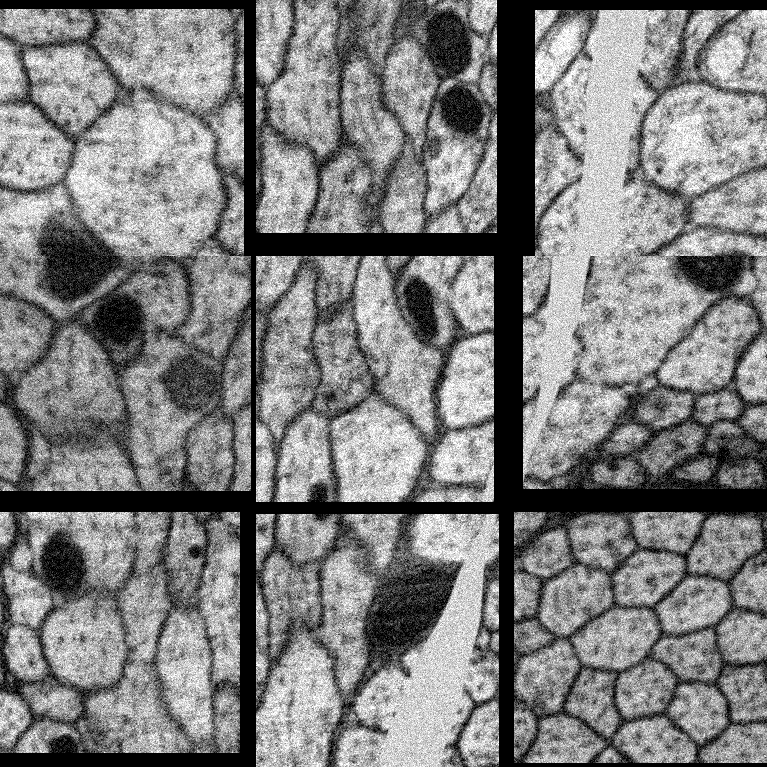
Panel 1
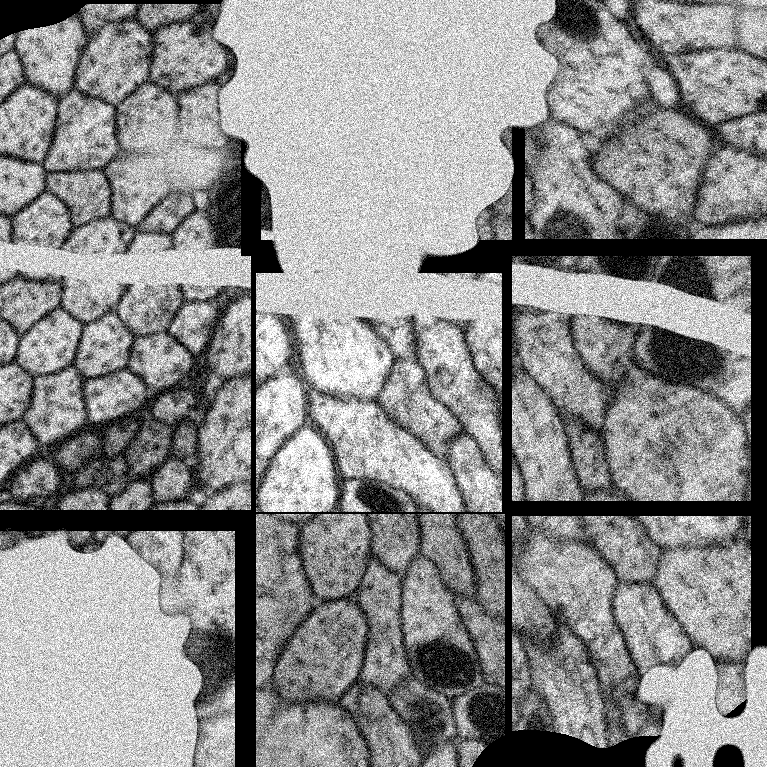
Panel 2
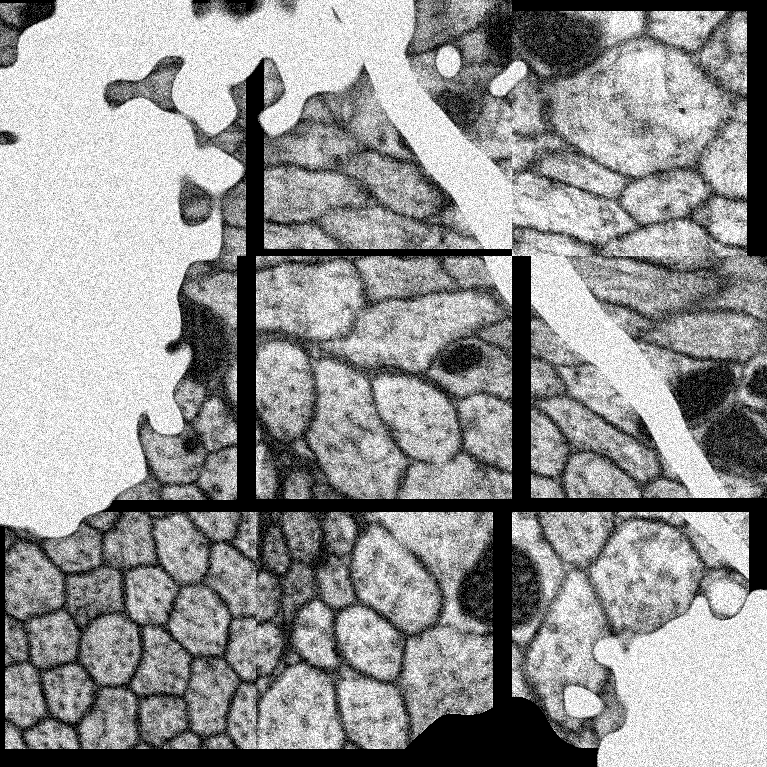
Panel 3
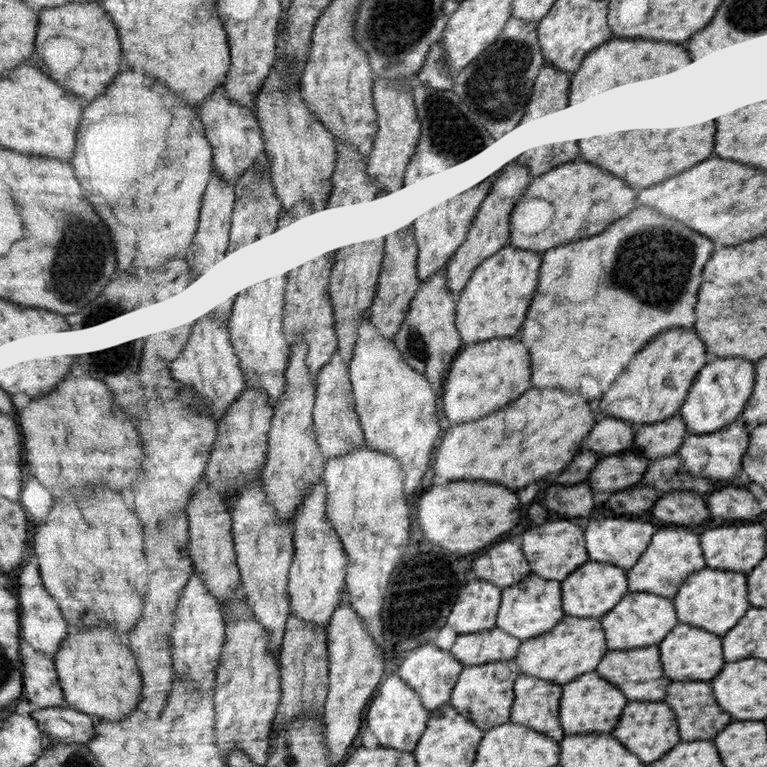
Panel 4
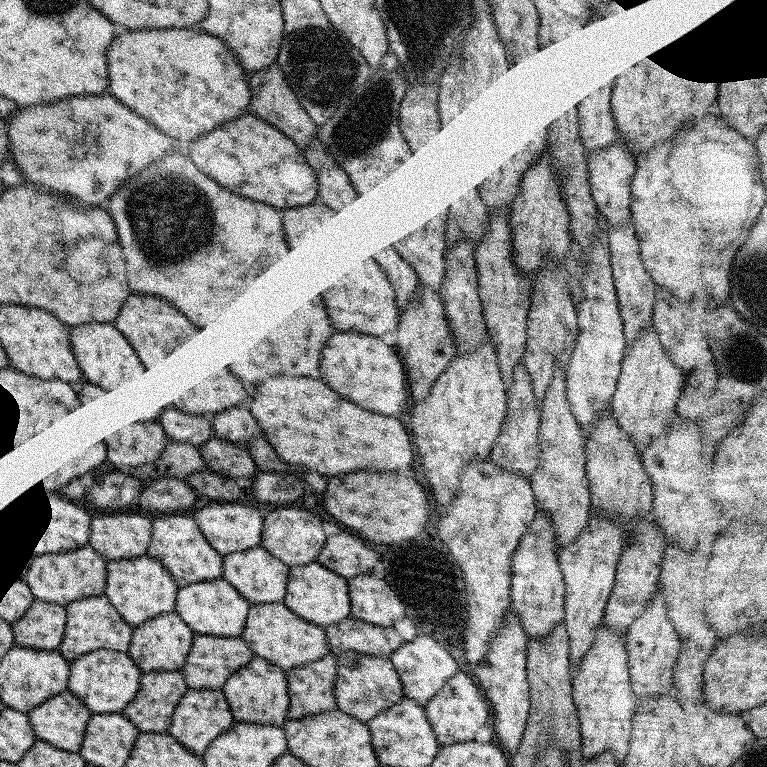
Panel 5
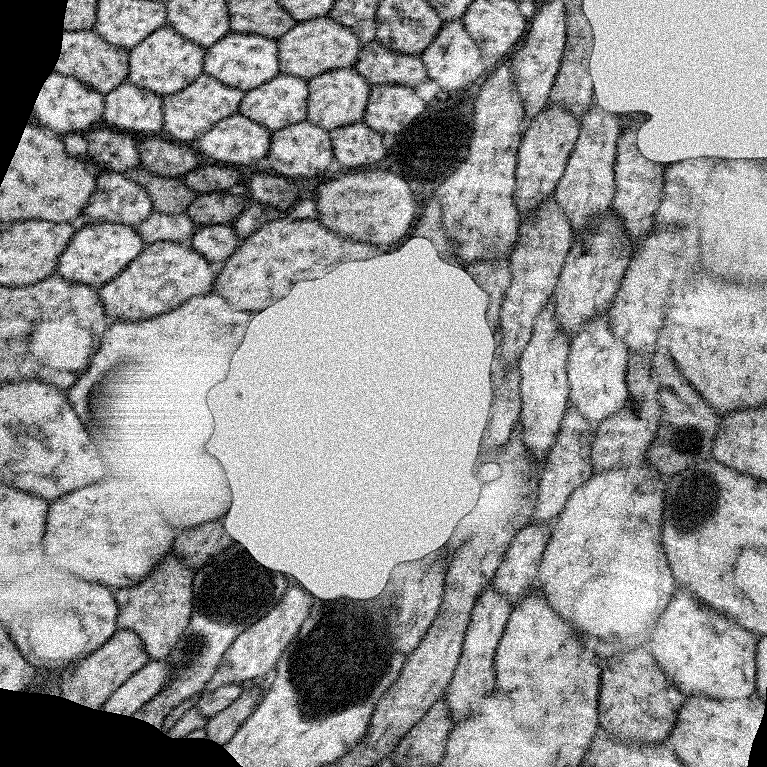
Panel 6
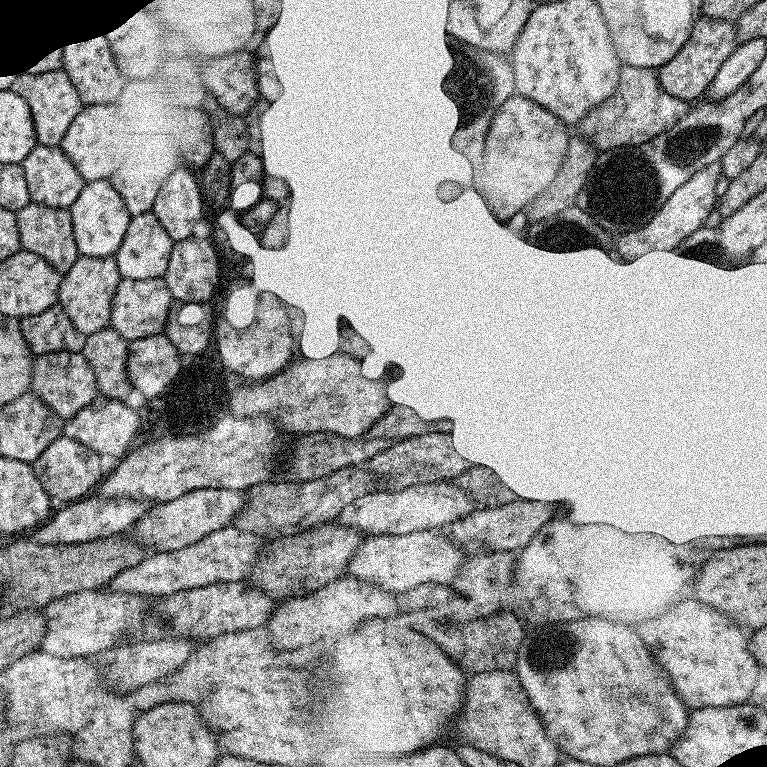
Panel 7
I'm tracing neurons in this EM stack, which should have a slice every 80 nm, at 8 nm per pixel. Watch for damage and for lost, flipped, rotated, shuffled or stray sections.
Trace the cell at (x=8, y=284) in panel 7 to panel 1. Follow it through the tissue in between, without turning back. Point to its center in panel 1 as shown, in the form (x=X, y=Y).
(x=647, y=691)

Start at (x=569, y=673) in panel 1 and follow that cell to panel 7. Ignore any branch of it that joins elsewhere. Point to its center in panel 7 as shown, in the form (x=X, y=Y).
(x=63, y=378)

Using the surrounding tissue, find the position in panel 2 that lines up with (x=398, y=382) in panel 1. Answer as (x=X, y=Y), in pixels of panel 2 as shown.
(x=368, y=437)

